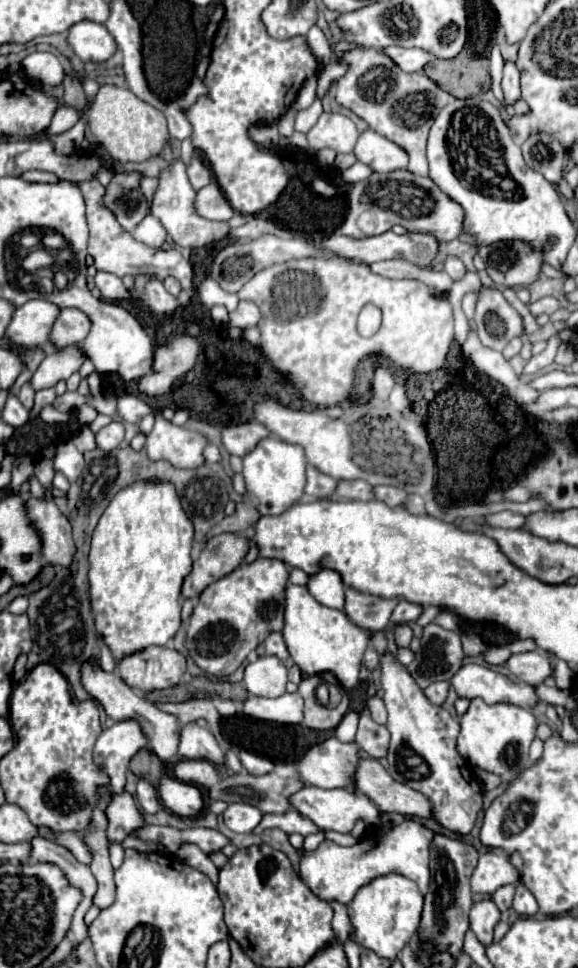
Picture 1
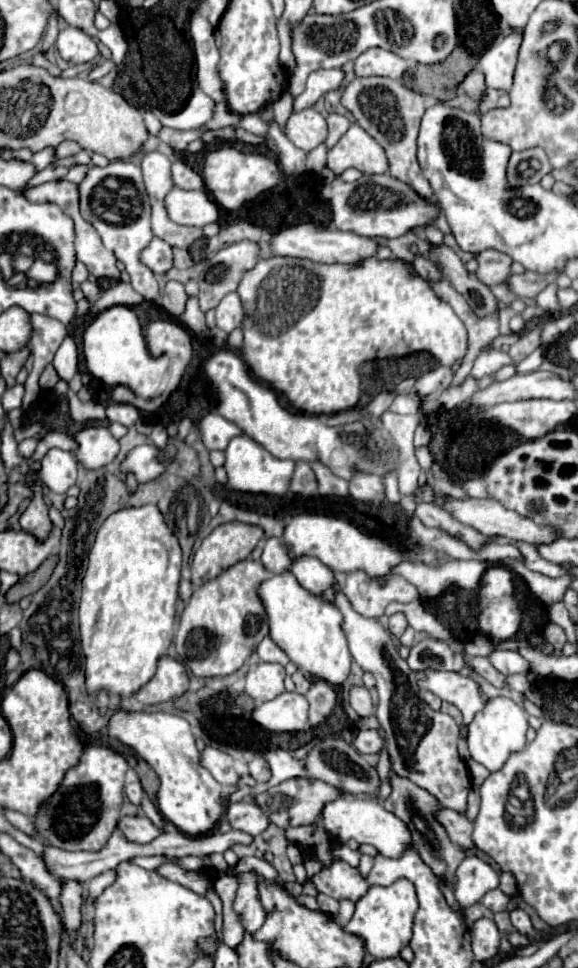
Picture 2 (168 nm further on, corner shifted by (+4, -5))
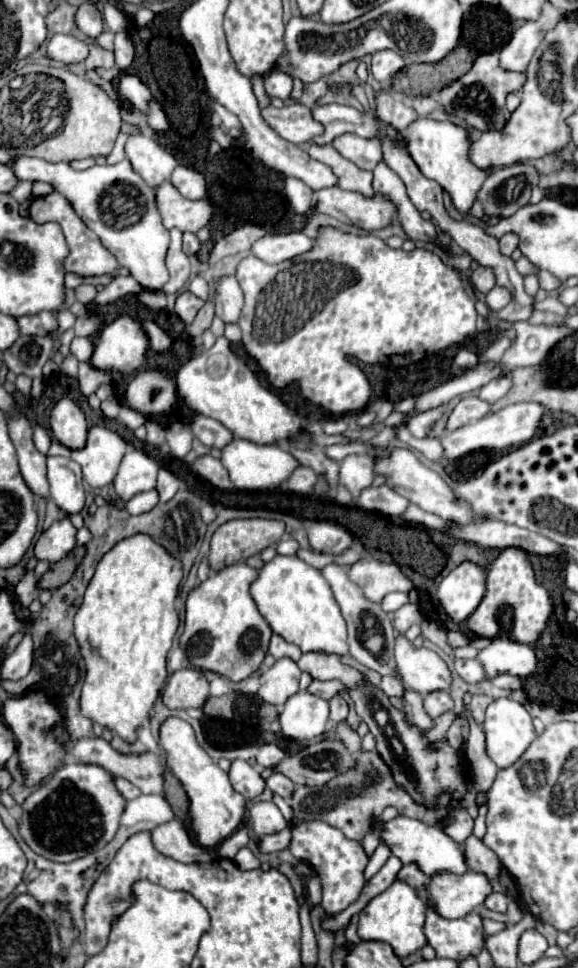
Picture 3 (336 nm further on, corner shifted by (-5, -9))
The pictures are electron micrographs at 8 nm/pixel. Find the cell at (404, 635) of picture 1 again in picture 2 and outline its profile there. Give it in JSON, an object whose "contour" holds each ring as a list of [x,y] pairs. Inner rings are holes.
{"contour":[[[402,612],[390,616],[390,632],[392,632],[396,638],[402,636],[402,632],[406,630],[406,626],[408,626],[408,622],[406,622],[406,616],[402,616]]]}

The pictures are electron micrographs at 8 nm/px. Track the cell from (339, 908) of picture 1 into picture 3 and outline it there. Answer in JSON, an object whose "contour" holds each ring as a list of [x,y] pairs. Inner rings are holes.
{"contour":[[[299,822],[291,826],[291,844],[289,850],[295,858],[303,858],[321,878],[323,884],[323,902],[321,908],[327,914],[337,914],[355,902],[365,886],[363,870],[367,866],[367,856],[363,846],[357,840],[349,840],[337,828],[331,828],[323,822]]]}

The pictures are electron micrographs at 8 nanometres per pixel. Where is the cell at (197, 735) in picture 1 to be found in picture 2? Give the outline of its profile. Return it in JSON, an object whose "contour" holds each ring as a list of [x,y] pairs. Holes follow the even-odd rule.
{"contour":[[[206,748],[202,752],[202,764],[212,772],[212,776],[220,782],[220,784],[226,784],[226,786],[236,786],[240,776],[236,774],[234,770],[234,760],[232,756],[228,756],[226,752],[222,750],[216,750],[216,748]]]}

